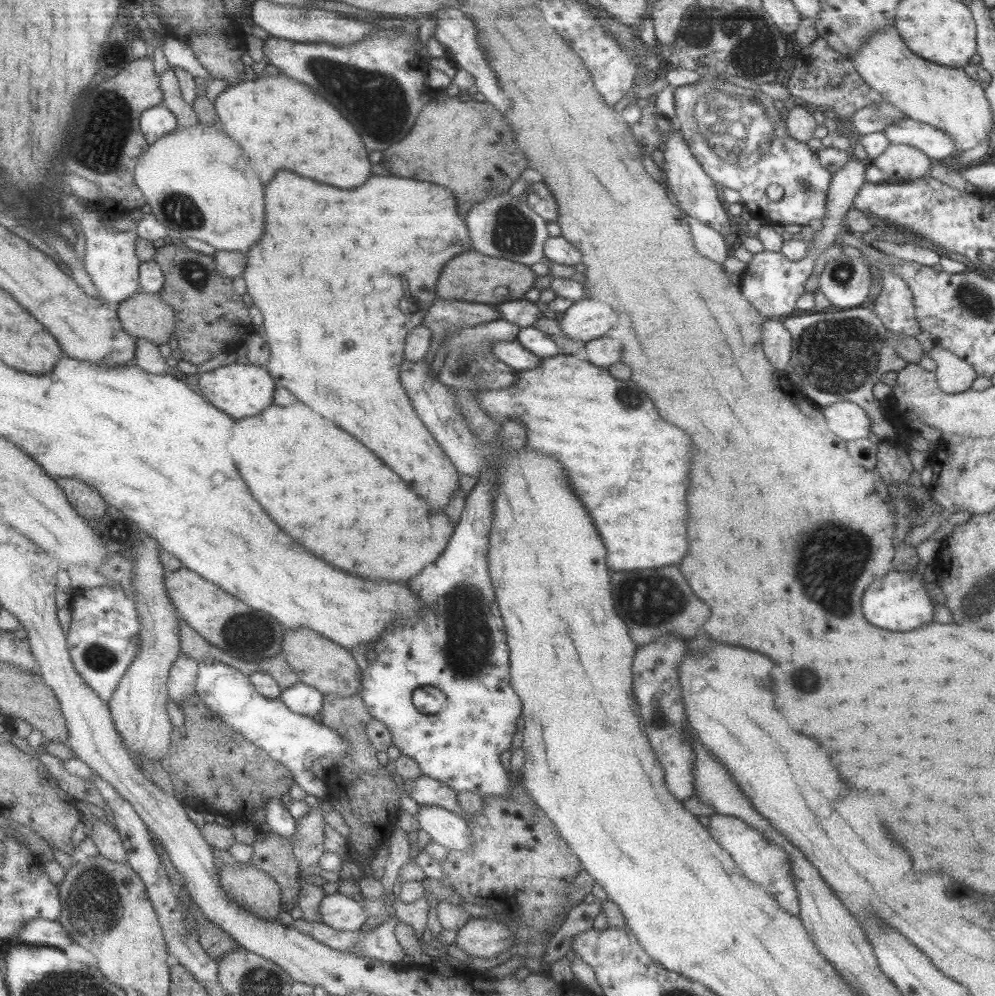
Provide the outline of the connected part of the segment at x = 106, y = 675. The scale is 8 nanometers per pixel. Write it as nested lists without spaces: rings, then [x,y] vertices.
[[[97,586],[77,589],[70,603],[71,620],[66,636],[69,659],[83,682],[108,704],[119,679],[135,659],[135,650],[140,645],[140,622],[134,602],[119,588]]]

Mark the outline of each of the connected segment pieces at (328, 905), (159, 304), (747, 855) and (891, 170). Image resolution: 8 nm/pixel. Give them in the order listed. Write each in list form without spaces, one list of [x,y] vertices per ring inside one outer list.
[[[337,892],[323,895],[318,911],[322,923],[343,931],[358,930],[368,917],[361,902]]]
[[[137,291],[129,298],[119,301],[117,319],[122,329],[137,339],[147,339],[165,344],[174,332],[174,309],[158,293]]]
[[[713,813],[704,820],[709,834],[729,853],[732,861],[749,881],[761,885],[781,909],[797,916],[798,898],[790,875],[790,860],[786,852],[762,837],[757,830],[739,818]]]
[[[890,144],[879,156],[869,162],[885,175],[885,181],[897,183],[925,177],[930,164],[934,161],[913,146]]]

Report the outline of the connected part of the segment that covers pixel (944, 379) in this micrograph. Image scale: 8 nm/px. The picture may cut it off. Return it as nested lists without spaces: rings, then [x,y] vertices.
[[[937,344],[926,353],[935,361],[934,378],[945,394],[957,394],[971,389],[978,376],[970,364]]]

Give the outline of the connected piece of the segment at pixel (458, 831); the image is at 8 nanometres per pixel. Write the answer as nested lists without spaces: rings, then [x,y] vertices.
[[[420,805],[414,817],[433,842],[447,850],[464,851],[470,847],[471,835],[466,820],[445,807]]]

